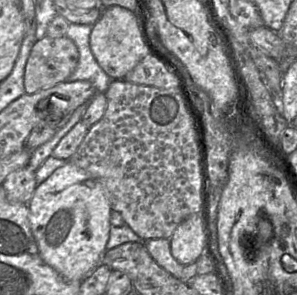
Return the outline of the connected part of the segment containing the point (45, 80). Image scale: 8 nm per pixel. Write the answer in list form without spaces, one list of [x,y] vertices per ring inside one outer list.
[[[45,36],[33,45],[25,66],[24,88],[27,94],[64,82],[79,60],[75,43],[67,36]]]

